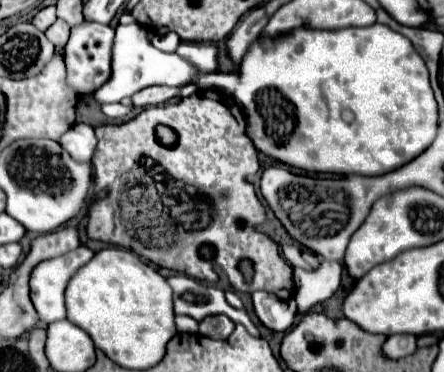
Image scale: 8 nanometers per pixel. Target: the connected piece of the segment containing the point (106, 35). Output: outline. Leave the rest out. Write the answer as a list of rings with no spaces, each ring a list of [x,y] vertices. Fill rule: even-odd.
[[[85,21],[71,29],[71,37],[65,47],[65,63],[67,63],[67,83],[79,93],[87,95],[97,91],[111,77],[111,45],[115,39],[115,29],[99,23]]]

